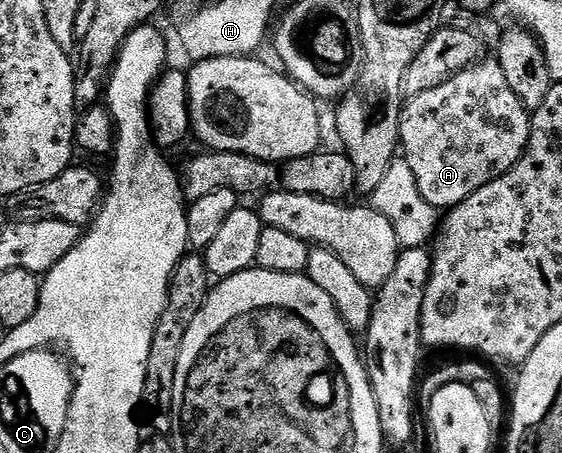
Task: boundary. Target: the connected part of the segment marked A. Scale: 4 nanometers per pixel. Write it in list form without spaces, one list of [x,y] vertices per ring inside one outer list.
[[[482,58],[476,64],[471,64],[459,74],[455,74],[447,82],[435,86],[435,90],[423,90],[423,94],[408,97],[407,103],[401,108],[399,148],[403,153],[403,158],[411,166],[411,170],[415,170],[415,182],[419,182],[419,192],[423,194],[423,198],[427,198],[427,202],[431,202],[433,208],[448,210],[457,204],[462,204],[467,198],[471,198],[471,194],[475,194],[475,190],[483,190],[483,186],[487,186],[487,182],[495,182],[495,178],[507,174],[517,165],[519,158],[525,153],[525,147],[529,141],[530,119],[530,109],[525,108],[523,102],[519,102],[519,98],[515,98],[515,90],[511,90],[511,86],[507,86],[507,78],[503,75],[503,66],[496,58],[489,58],[489,60]]]

